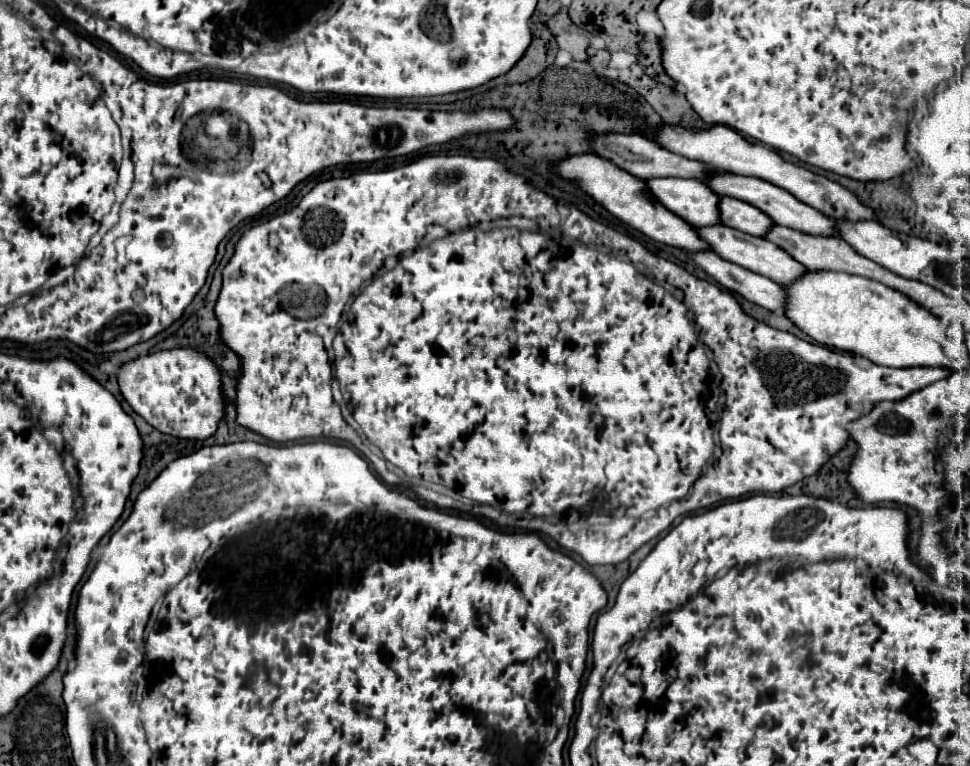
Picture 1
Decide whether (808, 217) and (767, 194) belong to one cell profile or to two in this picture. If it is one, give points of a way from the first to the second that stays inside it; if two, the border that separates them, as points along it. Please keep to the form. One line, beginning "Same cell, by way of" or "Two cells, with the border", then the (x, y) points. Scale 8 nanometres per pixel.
Same cell, by way of (806, 213)

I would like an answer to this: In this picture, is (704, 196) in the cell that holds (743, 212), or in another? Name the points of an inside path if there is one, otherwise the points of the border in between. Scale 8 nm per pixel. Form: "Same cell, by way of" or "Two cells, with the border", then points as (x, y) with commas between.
Two cells, with the border (721, 197), (719, 203), (719, 211), (720, 218), (722, 219), (722, 224)

